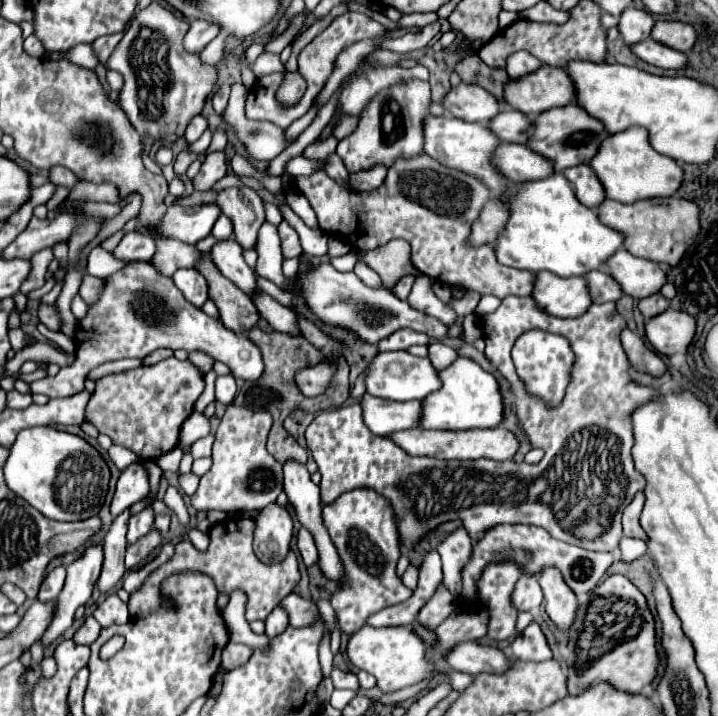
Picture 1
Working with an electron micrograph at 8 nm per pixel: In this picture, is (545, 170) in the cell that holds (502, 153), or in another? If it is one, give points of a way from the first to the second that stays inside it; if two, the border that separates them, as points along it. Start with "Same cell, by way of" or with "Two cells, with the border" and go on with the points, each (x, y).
Same cell, by way of (537, 170)

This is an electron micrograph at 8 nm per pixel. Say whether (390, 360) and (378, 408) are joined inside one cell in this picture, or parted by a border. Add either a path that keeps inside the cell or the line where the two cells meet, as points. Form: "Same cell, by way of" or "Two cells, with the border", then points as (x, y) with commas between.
Two cells, with the border (367, 392), (369, 395), (372, 395), (373, 397), (380, 397), (381, 399), (388, 399), (391, 401), (405, 402), (412, 400), (422, 400)

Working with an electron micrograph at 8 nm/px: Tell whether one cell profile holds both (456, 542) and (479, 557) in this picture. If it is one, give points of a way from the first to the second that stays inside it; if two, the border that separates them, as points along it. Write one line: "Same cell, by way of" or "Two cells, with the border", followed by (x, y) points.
Two cells, with the border (458, 596), (461, 594), (462, 591), (462, 577), (460, 572), (462, 572), (462, 568), (466, 565), (466, 562), (470, 560), (472, 542)

